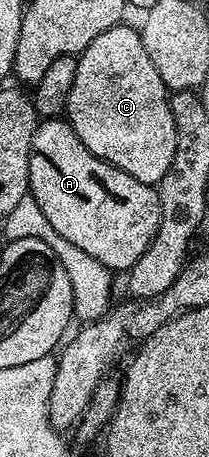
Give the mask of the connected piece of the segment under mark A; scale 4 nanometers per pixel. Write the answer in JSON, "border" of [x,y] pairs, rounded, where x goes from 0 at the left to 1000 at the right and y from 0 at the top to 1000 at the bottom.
{"border":[[[220,258],[187,269],[144,313],[144,418],[172,451],[211,460],[211,477],[287,512],[325,521],[344,538],[383,538],[402,556],[459,565],[459,573],[531,591],[617,591],[708,547],[746,503],[766,495],[766,433],[742,405],[694,403],[632,381],[541,368],[517,354],[459,346],[344,284],[344,276],[297,258]]]}

